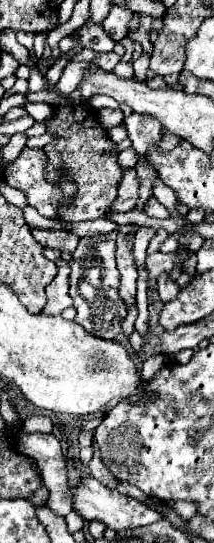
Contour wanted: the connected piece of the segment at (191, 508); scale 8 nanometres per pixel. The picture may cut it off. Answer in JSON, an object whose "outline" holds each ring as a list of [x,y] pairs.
{"outline":[[[177,501],[177,503],[171,505],[171,509],[175,509],[181,517],[189,519],[191,515],[197,513],[197,503],[193,503],[193,501]]]}

